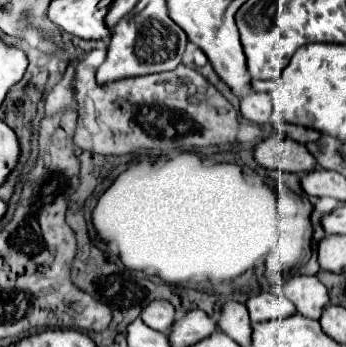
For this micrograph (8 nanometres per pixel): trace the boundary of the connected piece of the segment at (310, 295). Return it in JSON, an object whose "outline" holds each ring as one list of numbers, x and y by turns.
{"outline":[[295,276,291,280,277,280,277,290,285,294,307,318,319,320,323,308,329,306,329,292,315,276]]}

